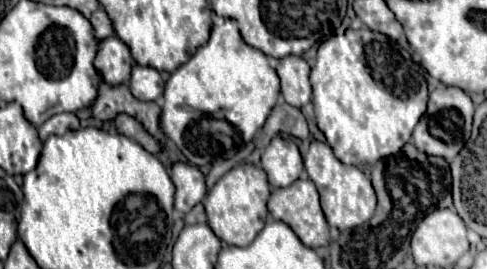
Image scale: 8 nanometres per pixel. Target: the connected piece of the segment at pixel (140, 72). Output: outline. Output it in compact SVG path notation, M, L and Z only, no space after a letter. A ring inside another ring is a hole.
M133 66L129 86L131 86L131 92L135 94L135 98L139 98L139 100L161 100L165 82L155 68Z

